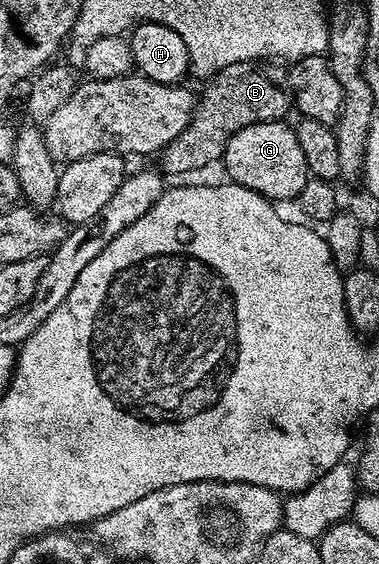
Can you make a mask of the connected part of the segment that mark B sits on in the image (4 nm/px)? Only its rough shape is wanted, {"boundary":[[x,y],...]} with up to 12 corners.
{"boundary":[[238,62],[158,153],[169,177],[223,161],[238,130],[294,108],[285,69]]}

